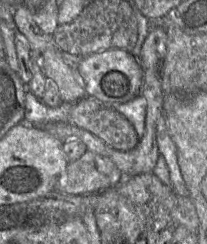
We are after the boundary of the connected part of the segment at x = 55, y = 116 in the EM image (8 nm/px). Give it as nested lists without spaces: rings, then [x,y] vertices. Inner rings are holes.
[[[26,86],[24,122],[37,127],[50,122],[69,122],[69,113],[73,104],[61,102],[56,107],[47,106],[30,91],[27,91]]]

